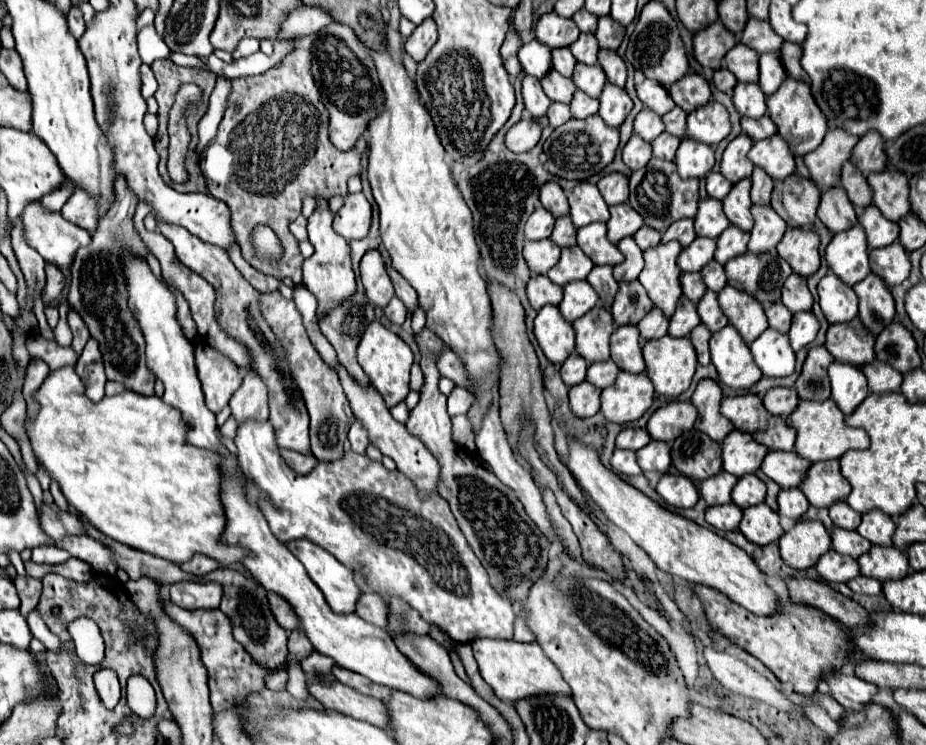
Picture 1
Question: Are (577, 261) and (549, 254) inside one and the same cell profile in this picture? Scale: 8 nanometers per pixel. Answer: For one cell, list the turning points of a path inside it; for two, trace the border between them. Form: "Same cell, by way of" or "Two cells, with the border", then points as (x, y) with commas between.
Two cells, with the border (547, 275), (548, 271), (552, 270), (552, 267), (555, 267), (556, 263), (558, 263), (558, 261), (560, 260), (561, 248)

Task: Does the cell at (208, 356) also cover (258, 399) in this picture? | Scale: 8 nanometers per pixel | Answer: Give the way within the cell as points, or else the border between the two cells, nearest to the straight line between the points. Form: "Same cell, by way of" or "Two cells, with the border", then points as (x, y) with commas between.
Two cells, with the border (229, 406), (234, 391), (242, 384), (243, 376), (245, 375), (244, 371)

